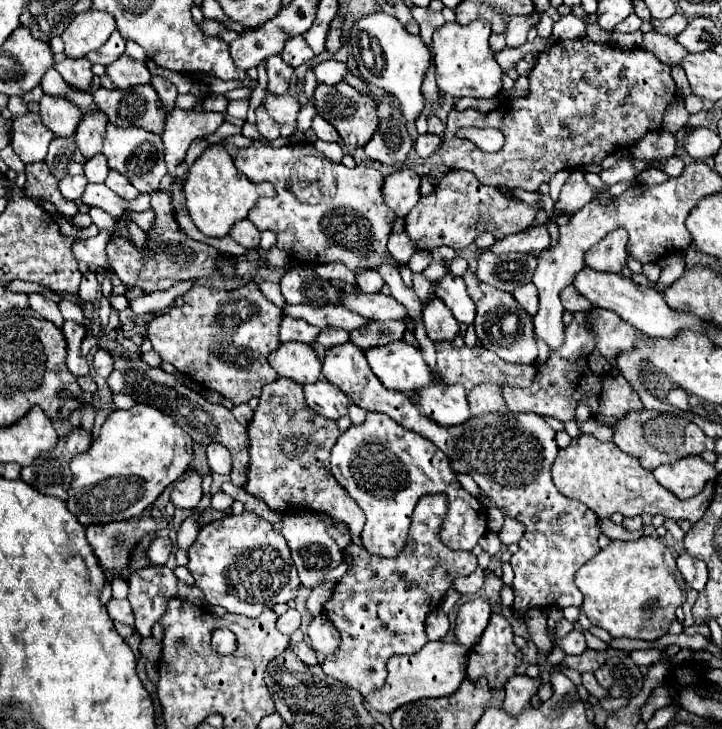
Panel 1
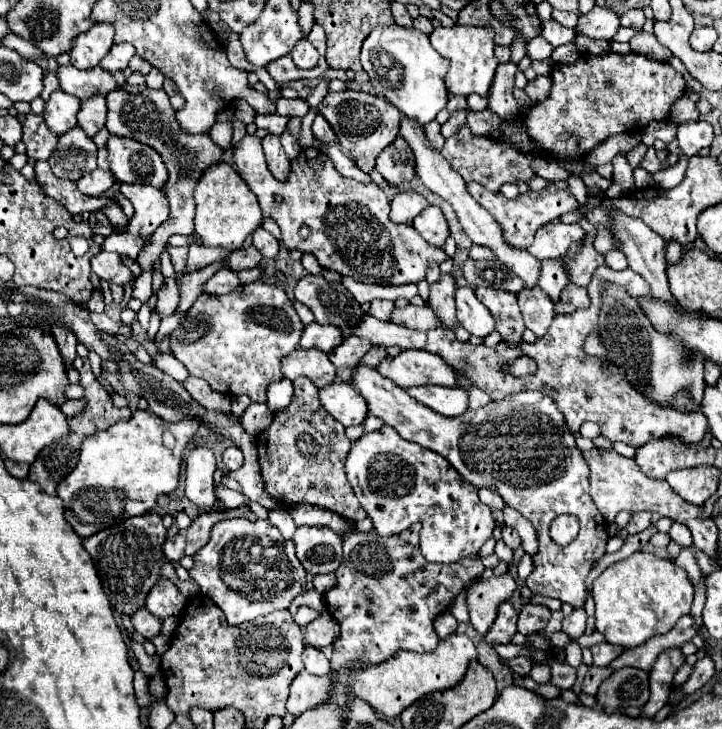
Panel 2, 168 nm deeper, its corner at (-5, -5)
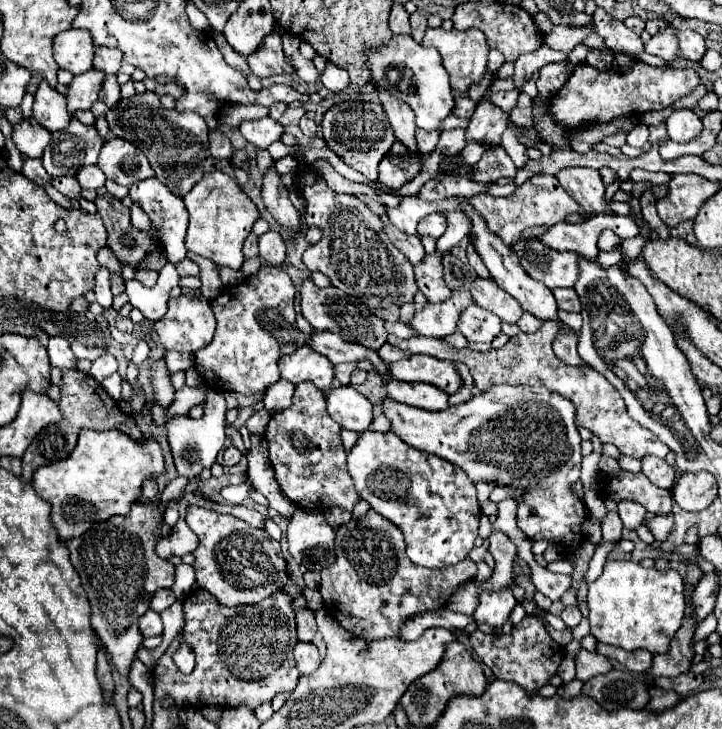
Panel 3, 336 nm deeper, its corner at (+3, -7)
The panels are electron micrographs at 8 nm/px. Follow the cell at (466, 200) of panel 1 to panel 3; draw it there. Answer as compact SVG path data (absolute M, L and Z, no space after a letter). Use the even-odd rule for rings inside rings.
M535 174L525 184L521 184L517 188L517 192L511 194L511 196L495 198L495 196L485 194L485 196L471 196L469 202L481 212L481 216L489 222L489 228L495 234L499 234L507 246L517 244L519 238L521 238L521 234L527 228L543 226L543 224L545 226L553 226L553 224L565 220L567 214L579 212L585 218L589 218L589 214L585 214L581 210L581 206L577 206L577 202L573 202L573 198L569 198L569 194L563 190L563 186L557 182L557 178L549 176L549 174Z

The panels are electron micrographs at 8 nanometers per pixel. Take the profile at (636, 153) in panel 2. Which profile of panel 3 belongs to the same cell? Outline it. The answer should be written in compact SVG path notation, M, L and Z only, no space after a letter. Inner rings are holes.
M637 124L629 134L627 134L627 144L633 148L643 148L647 144L647 136L649 136L649 128L643 124Z

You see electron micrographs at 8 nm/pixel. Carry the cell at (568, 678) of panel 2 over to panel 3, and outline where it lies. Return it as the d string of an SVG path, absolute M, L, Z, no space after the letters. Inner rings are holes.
M563 658L559 668L557 668L557 676L561 676L563 684L571 682L575 678L575 662L571 658Z

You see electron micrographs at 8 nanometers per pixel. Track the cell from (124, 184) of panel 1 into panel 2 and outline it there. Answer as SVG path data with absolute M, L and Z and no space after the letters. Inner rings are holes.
M121 184L121 194L131 200L135 214L129 220L127 230L123 234L111 234L101 248L135 262L145 246L145 238L169 220L169 200L161 188L149 188L147 184Z

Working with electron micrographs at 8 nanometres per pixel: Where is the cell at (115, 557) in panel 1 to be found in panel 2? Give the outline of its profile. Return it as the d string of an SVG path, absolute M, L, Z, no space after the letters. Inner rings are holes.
M149 512L143 516L133 516L129 520L123 520L121 524L109 526L83 540L83 548L93 558L93 564L101 578L103 590L105 590L111 606L115 608L115 612L119 612L121 616L127 614L131 618L133 612L137 612L137 608L143 608L149 588L153 588L153 584L157 584L157 580L161 580L161 578L175 582L175 586L187 598L195 596L199 592L199 584L191 578L187 582L179 580L173 564L163 556L161 546L163 546L165 538L167 538L167 528L163 526L161 516L157 512Z

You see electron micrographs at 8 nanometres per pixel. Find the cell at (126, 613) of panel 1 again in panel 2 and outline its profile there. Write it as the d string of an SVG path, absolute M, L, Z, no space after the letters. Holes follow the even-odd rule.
M145 608L137 610L135 616L133 616L133 626L135 626L137 634L141 634L141 636L145 636L145 638L157 636L157 634L161 632L161 624L163 624L161 618L153 616L153 614L151 614L149 610L145 610Z

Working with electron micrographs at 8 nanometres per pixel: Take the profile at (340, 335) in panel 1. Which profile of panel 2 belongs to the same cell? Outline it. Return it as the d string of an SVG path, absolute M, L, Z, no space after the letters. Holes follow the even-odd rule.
M347 336L345 342L341 346L337 346L331 354L329 354L329 360L337 366L337 368L350 368L353 370L361 359L371 348L373 348L373 342L365 338L357 336Z

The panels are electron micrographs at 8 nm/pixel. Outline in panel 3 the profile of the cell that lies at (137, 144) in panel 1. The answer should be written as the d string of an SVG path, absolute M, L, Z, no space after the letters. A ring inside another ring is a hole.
M111 138L105 142L97 164L109 180L121 186L131 186L133 182L155 176L145 154L123 138Z

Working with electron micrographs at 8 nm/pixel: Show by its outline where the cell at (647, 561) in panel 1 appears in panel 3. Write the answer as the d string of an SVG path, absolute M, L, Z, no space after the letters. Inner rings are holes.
M609 560L603 568L603 574L589 586L587 594L589 606L589 622L591 634L603 642L621 646L625 650L645 648L653 654L663 654L669 650L669 642L673 634L679 630L683 614L685 614L685 584L683 576L677 570L657 570L657 568L643 568L639 562L625 562L625 560Z

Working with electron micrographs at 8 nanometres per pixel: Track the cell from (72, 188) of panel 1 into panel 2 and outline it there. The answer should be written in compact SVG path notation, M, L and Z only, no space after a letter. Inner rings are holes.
M95 168L93 172L87 172L77 180L77 188L87 196L101 196L115 184L115 178L109 170Z

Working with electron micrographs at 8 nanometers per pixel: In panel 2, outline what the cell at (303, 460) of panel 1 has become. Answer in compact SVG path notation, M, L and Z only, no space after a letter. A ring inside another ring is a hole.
M301 376L293 384L295 384L295 394L293 394L289 408L285 408L283 412L277 412L271 426L257 436L259 464L261 464L261 474L263 474L267 492L273 498L277 498L281 504L305 502L305 504L313 504L313 506L337 512L339 516L343 516L349 522L363 520L367 516L367 512L361 508L361 504L345 476L345 470L343 470L343 462L351 448L351 442L345 436L345 426L337 424L337 420L333 420L333 416L325 416L325 408L321 408L321 402L319 402L319 388L309 378Z

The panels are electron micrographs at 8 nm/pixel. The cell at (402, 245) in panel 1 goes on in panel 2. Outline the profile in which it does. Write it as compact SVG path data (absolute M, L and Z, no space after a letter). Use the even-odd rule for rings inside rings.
M429 206L425 208L417 218L415 218L415 230L423 236L425 242L433 246L443 246L445 240L449 238L449 224L441 212L439 206Z

